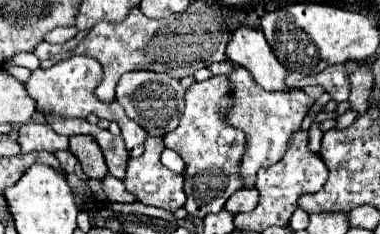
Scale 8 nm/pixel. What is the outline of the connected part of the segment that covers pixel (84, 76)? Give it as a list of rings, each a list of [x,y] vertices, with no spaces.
[[[73,55],[57,65],[53,65],[51,69],[43,71],[43,69],[37,69],[31,73],[29,81],[25,83],[25,89],[29,91],[29,95],[37,101],[37,109],[43,113],[47,109],[55,111],[57,115],[61,117],[87,117],[91,113],[95,113],[97,117],[101,119],[107,119],[107,121],[115,121],[121,131],[123,131],[123,141],[125,141],[125,147],[129,151],[131,157],[139,157],[143,153],[143,143],[147,139],[147,131],[137,125],[133,119],[129,119],[123,111],[123,107],[119,107],[117,101],[111,101],[111,103],[103,103],[99,99],[95,99],[95,87],[101,83],[103,79],[103,71],[101,71],[101,65],[91,59],[91,57],[81,57],[81,55]]]

